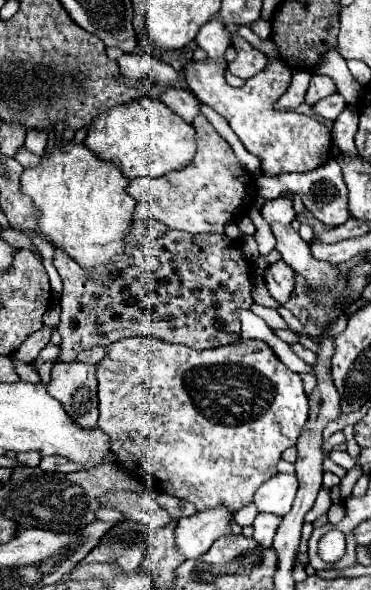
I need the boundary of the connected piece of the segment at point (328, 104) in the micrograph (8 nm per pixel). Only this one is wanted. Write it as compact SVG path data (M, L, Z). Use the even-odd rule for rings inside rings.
M334 93L334 95L326 97L326 99L322 99L320 103L316 103L314 105L314 113L324 117L324 119L336 119L344 111L346 105L348 105L346 99L340 93Z

